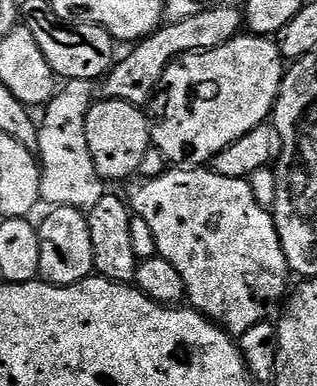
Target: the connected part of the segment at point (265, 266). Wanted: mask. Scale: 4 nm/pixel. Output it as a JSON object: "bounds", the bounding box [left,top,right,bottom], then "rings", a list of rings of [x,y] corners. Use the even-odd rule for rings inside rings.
{"bounds":[128,169,288,337],"rings":[[[167,169],[156,177],[138,181],[138,184],[131,189],[130,195],[128,194],[128,206],[137,218],[148,221],[148,229],[152,229],[152,237],[156,237],[158,255],[172,265],[176,265],[176,273],[180,273],[180,277],[184,277],[186,299],[189,306],[199,311],[201,315],[206,316],[207,319],[211,319],[213,323],[223,327],[229,335],[241,337],[244,333],[248,333],[248,329],[252,329],[252,325],[269,320],[271,318],[270,310],[274,306],[277,308],[287,298],[286,275],[288,276],[288,268],[282,248],[282,239],[278,235],[278,230],[274,224],[273,214],[267,208],[258,204],[247,180],[224,177],[213,169]]]}

